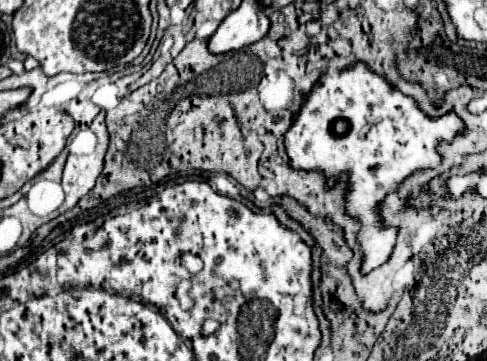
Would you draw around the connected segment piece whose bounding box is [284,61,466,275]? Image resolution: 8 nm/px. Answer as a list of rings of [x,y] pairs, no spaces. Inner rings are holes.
[[[356,61],[352,67],[342,69],[336,75],[332,75],[330,71],[324,71],[324,75],[320,75],[320,83],[316,83],[316,87],[312,87],[312,91],[304,95],[300,109],[292,115],[292,123],[290,123],[288,131],[284,133],[284,147],[290,157],[290,167],[296,171],[300,171],[300,169],[302,171],[320,171],[324,175],[324,187],[334,187],[334,185],[338,185],[340,175],[348,175],[344,209],[346,209],[346,215],[360,221],[360,231],[358,231],[356,239],[362,249],[360,273],[366,275],[372,269],[388,263],[394,243],[396,243],[398,227],[384,225],[382,217],[378,213],[380,207],[384,205],[386,197],[390,193],[396,193],[398,187],[410,175],[438,167],[442,163],[438,145],[452,143],[462,133],[466,133],[466,125],[454,111],[440,115],[440,117],[426,115],[424,111],[420,111],[416,99],[412,99],[410,95],[392,87],[392,83],[388,83],[388,79],[384,79],[384,75],[372,71],[366,63]],[[338,119],[344,119],[348,123],[348,129],[344,133],[334,133],[334,123]]]

